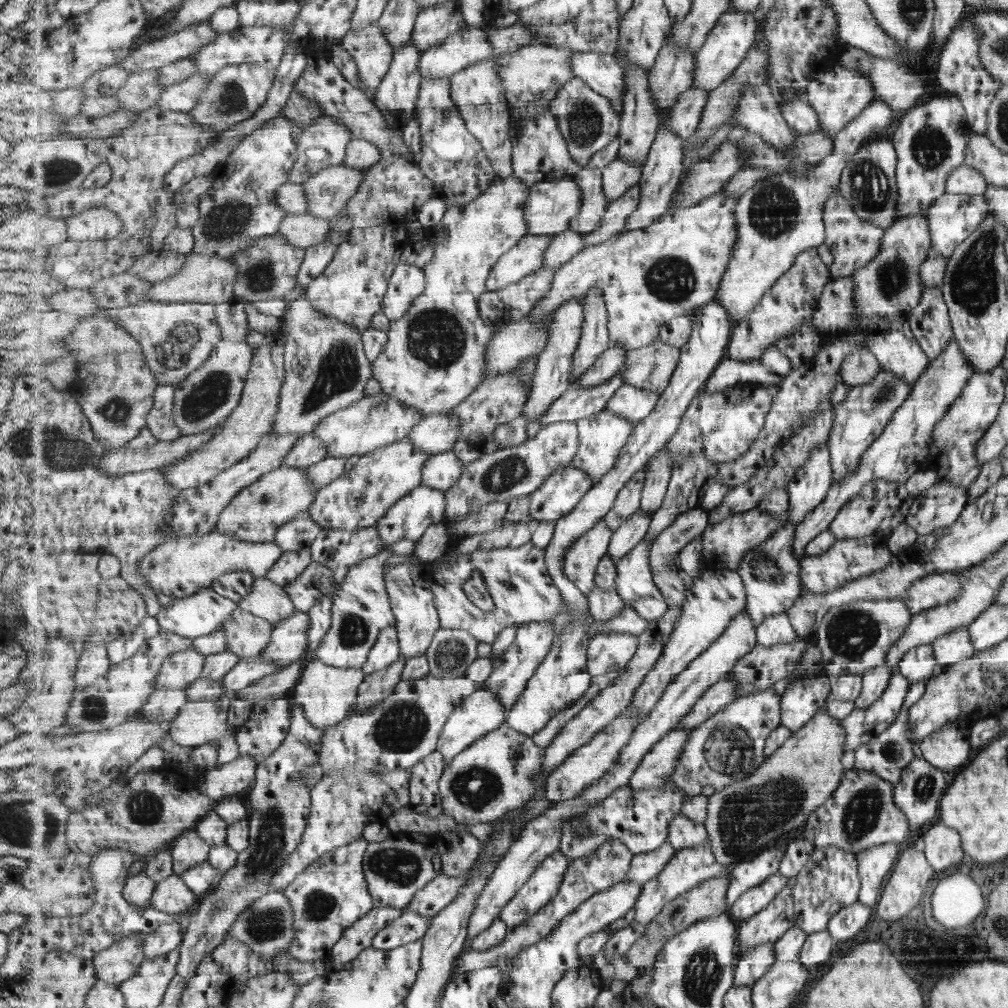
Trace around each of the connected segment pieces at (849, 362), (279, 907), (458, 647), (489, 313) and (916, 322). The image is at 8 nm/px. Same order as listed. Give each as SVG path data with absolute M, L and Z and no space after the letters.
M868 348L854 350L846 356L840 370L841 381L853 386L871 384L880 371L876 354Z
M271 890L240 914L239 918L232 924L226 939L237 939L237 941L251 946L252 950L258 952L266 960L275 959L279 952L287 952L292 945L291 943L295 941L296 926L294 922L293 905L287 895L282 891Z
M440 628L427 651L430 674L437 678L459 678L479 658L479 642L469 631Z
M539 269L519 282L497 291L487 291L480 298L481 320L494 332L529 317L552 290L555 269Z
M939 288L923 289L918 306L907 313L907 324L927 357L932 360L943 352L952 337L942 292Z

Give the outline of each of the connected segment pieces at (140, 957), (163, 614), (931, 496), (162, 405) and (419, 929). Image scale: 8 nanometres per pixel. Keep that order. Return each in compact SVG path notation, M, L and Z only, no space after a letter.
M129 937L121 939L111 948L94 956L98 980L104 980L107 984L119 987L120 984L136 975L145 960L144 944L145 941Z
M211 586L198 590L194 595L174 599L170 606L161 609L156 619L162 632L175 633L185 638L194 639L221 630L224 622L232 618L239 607L240 605L234 600L221 596Z
M935 482L926 490L919 492L917 496L914 496L910 507L907 509L904 522L918 536L923 536L936 528L953 524L966 503L966 492L961 487L946 482Z
M158 385L155 391L155 402L147 417L147 424L151 432L159 441L171 442L182 437L182 430L175 422L176 385Z
M415 911L404 912L373 938L372 947L377 950L393 950L424 940L432 919Z

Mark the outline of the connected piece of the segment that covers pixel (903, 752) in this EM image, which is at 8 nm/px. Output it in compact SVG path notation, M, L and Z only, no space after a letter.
M913 683L909 687L908 693L904 696L904 702L900 706L900 712L897 714L896 721L885 729L883 733L879 733L872 738L867 744L862 744L854 750L854 769L868 770L874 772L879 778L883 778L885 782L889 782L892 786L896 786L899 780L902 768L911 762L911 759L918 755L914 752L912 743L908 740L907 718L909 718L910 706L925 692L924 685L921 683Z

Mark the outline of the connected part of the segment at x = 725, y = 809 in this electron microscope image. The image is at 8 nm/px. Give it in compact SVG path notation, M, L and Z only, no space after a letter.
M827 702L804 729L793 732L791 738L776 750L765 766L733 787L709 797L708 815L704 824L716 859L731 868L753 858L753 851L785 832L805 826L809 815L823 806L839 789L846 771L843 752L847 731L841 721L827 714Z

